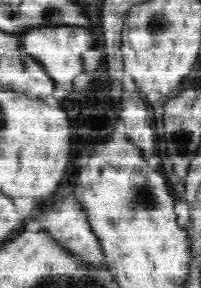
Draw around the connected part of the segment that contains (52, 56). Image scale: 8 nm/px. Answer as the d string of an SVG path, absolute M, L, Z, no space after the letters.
M61 25L58 28L35 28L33 31L27 31L17 34L21 37L24 50L31 54L43 65L47 65L47 73L55 77L55 83L59 89L55 89L55 97L61 101L73 91L73 79L83 73L83 53L93 49L95 37L93 31L88 29L75 28L69 25Z

